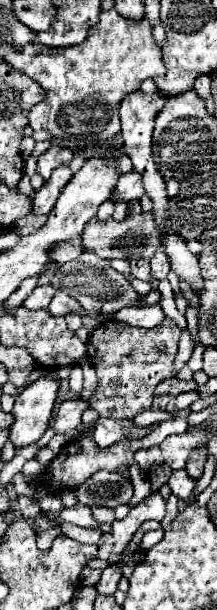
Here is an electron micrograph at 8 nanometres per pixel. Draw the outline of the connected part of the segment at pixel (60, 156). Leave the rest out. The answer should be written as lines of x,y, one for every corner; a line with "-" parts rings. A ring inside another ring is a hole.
51,146
45,154
39,156
39,162
37,162
37,174
41,174
41,178
47,180
55,168
69,164
71,158
73,158
73,152
71,152
69,148

